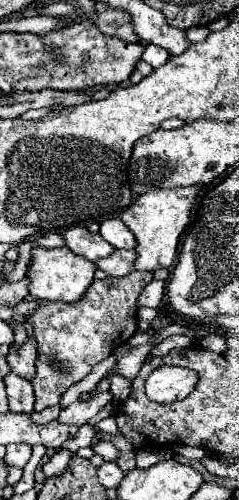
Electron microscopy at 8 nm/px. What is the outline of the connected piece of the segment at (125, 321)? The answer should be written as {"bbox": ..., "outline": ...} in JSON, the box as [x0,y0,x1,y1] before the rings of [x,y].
{"bbox":[25,272,151,412],"outline":[[[131,272],[123,278],[107,276],[95,280],[75,304],[39,300],[35,312],[25,316],[33,326],[33,338],[37,342],[37,374],[33,380],[37,412],[59,404],[61,394],[69,386],[83,380],[95,364],[137,332],[137,298],[151,280],[151,272]]]}

